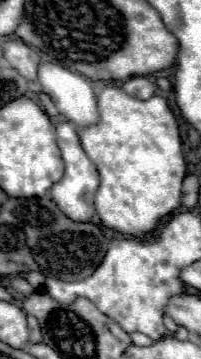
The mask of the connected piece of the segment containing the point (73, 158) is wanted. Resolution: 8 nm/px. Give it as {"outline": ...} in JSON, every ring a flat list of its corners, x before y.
{"outline":[[59,122,57,126,57,146,61,150,61,158,65,162,65,176,51,188,51,200,59,204,59,210,71,218,71,220,91,220,95,214,95,192,99,190,99,172,95,164,87,158,83,152,83,146,79,144,77,128,71,122]]}

